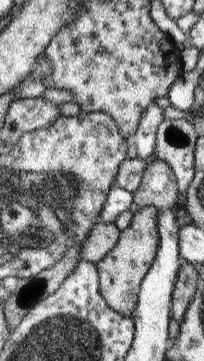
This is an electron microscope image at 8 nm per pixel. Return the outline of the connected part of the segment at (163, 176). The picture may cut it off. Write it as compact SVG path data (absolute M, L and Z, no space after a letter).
M156 158L144 170L144 178L140 188L134 192L134 204L142 206L156 206L158 210L168 210L176 204L178 196L178 182L172 168L162 160Z

